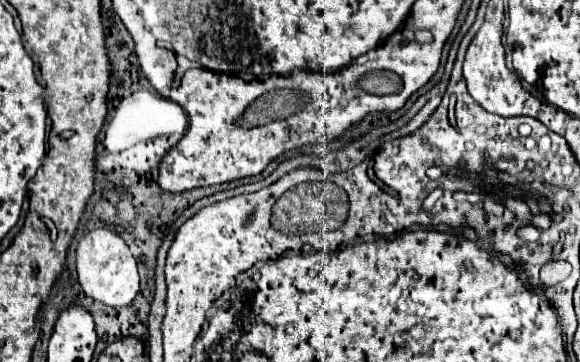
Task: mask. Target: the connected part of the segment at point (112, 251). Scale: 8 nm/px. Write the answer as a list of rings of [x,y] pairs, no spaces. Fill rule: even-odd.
[[[94,229],[88,231],[76,249],[76,267],[78,267],[78,281],[88,297],[100,301],[110,307],[130,305],[140,291],[140,275],[138,263],[130,253],[124,239],[110,231],[110,229]]]

